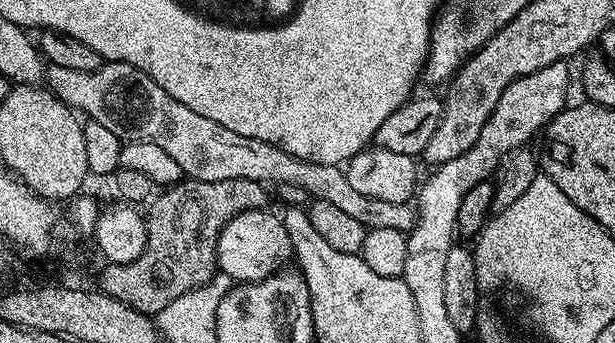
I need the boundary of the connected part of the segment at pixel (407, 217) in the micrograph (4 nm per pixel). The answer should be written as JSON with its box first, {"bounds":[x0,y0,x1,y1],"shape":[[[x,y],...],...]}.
{"bounds":[47,60,416,232],"shape":[[[121,60],[101,62],[98,70],[68,70],[66,66],[48,64],[47,87],[62,103],[94,122],[102,122],[121,142],[145,140],[154,142],[166,150],[174,162],[178,162],[181,173],[189,180],[223,182],[225,178],[250,178],[258,186],[272,183],[273,186],[302,186],[312,200],[331,202],[350,218],[362,222],[365,230],[398,230],[411,232],[416,225],[416,209],[411,203],[385,202],[379,198],[366,198],[357,188],[350,186],[344,168],[338,164],[310,162],[286,154],[270,142],[258,138],[246,138],[246,134],[234,134],[226,126],[218,126],[211,118],[205,118],[170,98],[154,78],[150,78],[138,66],[130,66]]]}

